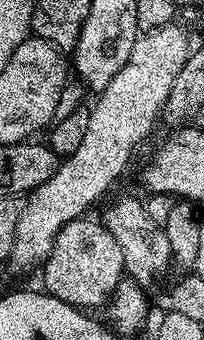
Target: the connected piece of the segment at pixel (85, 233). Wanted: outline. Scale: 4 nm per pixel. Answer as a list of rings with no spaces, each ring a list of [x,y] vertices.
[[[81,217],[65,224],[52,242],[48,258],[43,260],[43,290],[49,295],[81,309],[103,308],[112,298],[116,286],[125,278],[123,251],[104,227],[89,217]]]

